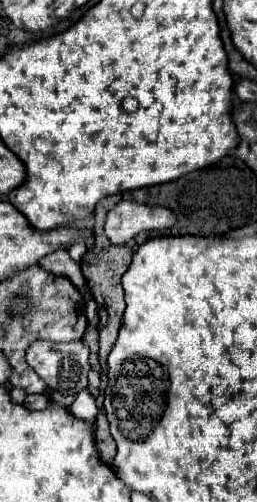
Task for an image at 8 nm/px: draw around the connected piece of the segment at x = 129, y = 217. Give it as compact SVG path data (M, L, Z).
M135 201L117 203L105 219L105 235L111 245L123 245L141 231L167 229L177 223L177 215L167 207L151 207Z

